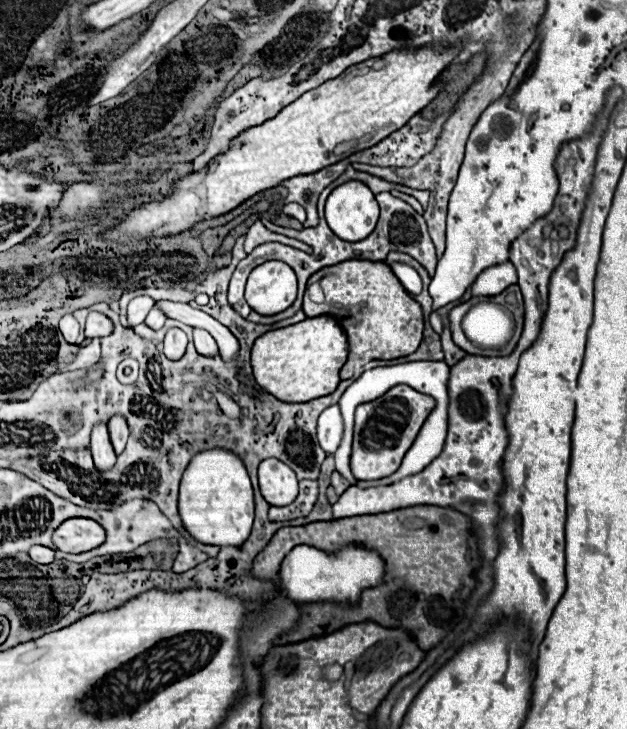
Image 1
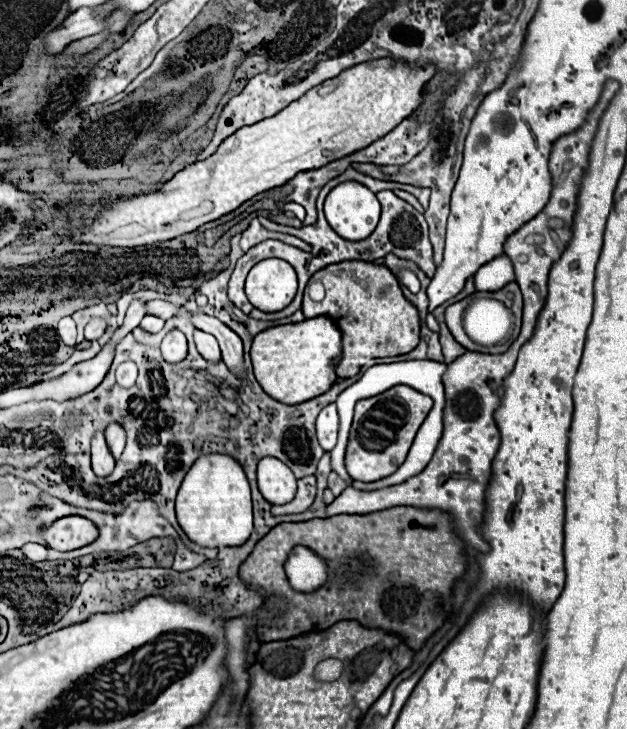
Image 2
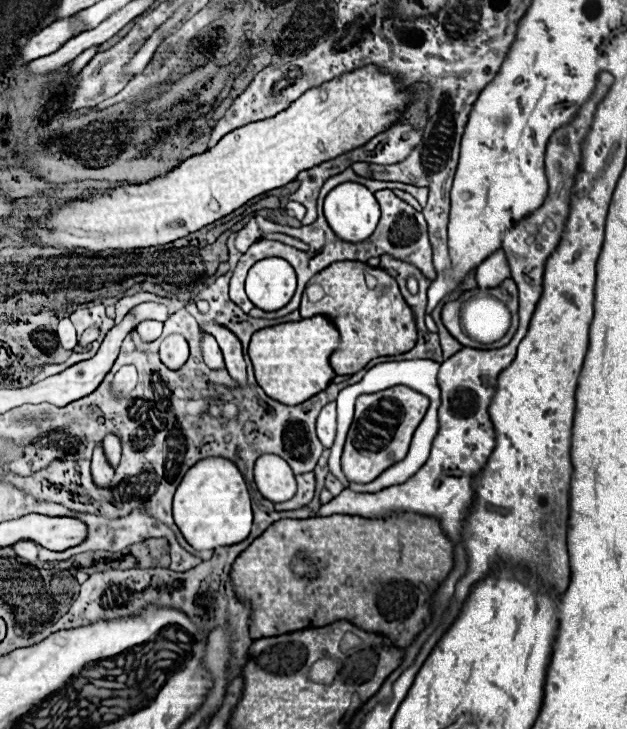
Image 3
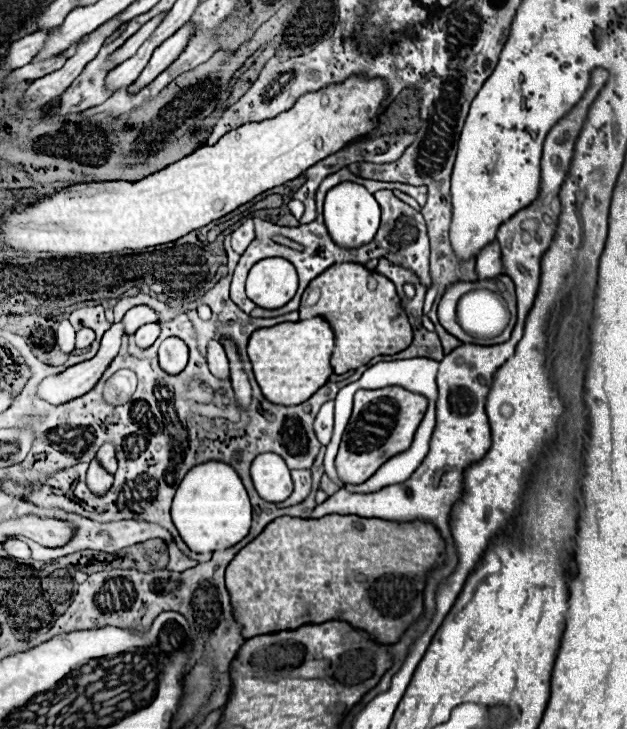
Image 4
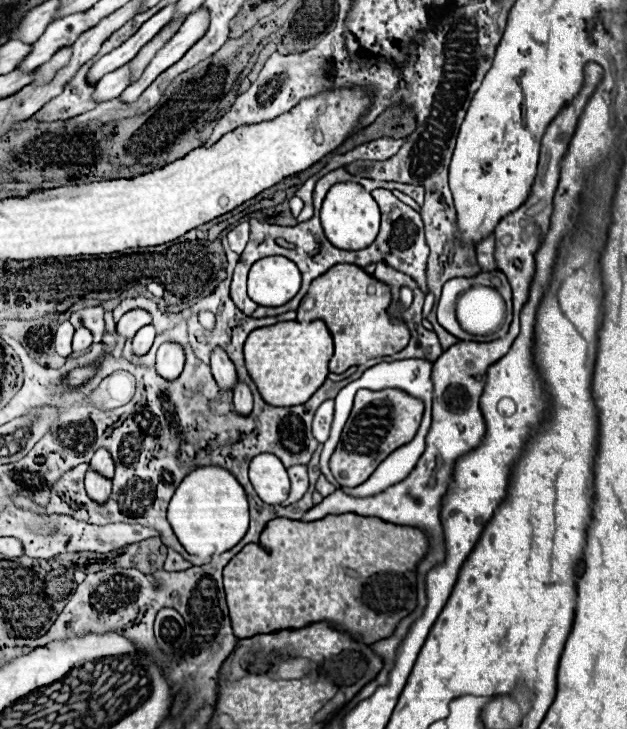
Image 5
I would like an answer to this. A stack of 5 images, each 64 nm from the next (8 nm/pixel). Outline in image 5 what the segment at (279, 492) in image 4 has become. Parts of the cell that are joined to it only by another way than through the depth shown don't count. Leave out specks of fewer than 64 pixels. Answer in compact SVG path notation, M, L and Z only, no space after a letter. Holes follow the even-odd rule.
M258 454L250 462L250 482L256 490L256 494L266 502L266 504L280 504L288 498L290 490L290 478L280 462L278 456L274 454Z

